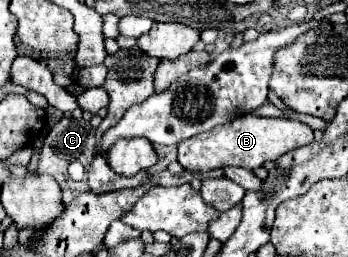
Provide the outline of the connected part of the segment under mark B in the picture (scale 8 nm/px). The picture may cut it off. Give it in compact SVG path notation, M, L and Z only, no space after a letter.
M240 115L240 119L234 119L232 123L214 127L212 131L200 133L184 143L178 145L178 161L188 171L212 171L222 169L228 165L240 165L244 169L256 169L262 167L266 161L274 161L286 151L308 145L314 139L314 131L300 121L288 121L288 119L276 119L276 117L260 117L260 115Z

